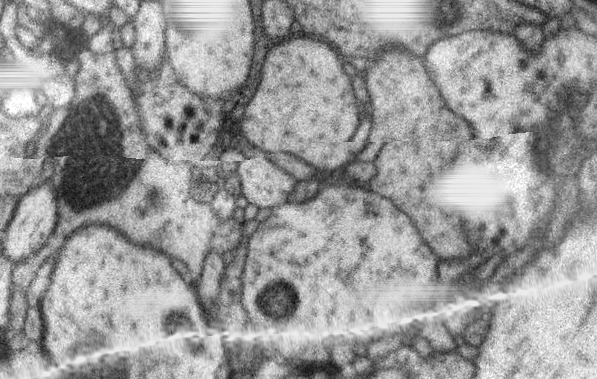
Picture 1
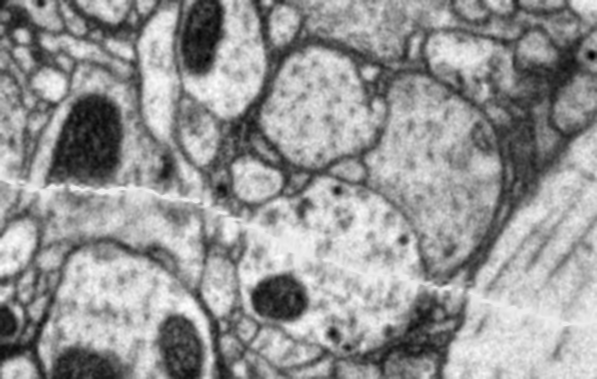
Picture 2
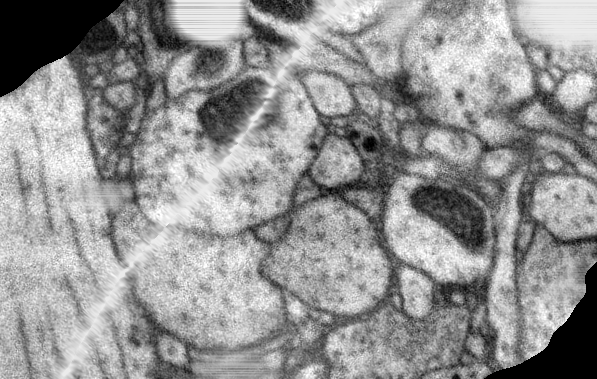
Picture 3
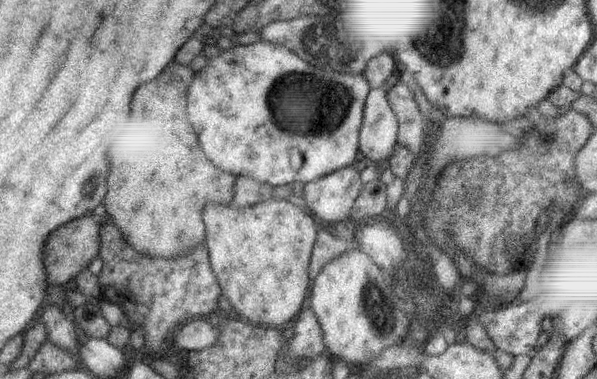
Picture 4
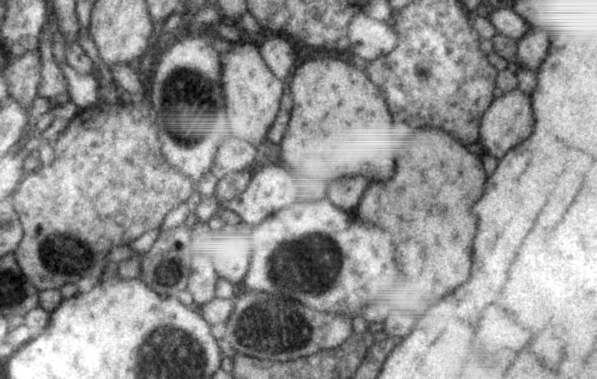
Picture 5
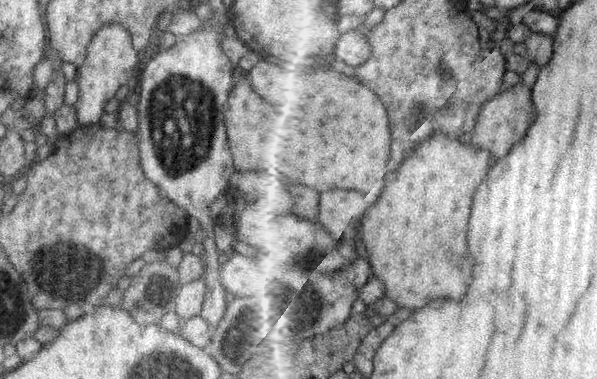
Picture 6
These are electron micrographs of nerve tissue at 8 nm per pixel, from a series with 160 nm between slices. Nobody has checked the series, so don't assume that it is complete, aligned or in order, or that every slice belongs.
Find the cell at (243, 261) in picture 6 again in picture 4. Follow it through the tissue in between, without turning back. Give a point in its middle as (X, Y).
(375, 138)

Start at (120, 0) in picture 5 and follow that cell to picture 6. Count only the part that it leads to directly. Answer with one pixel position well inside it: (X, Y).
(112, 58)

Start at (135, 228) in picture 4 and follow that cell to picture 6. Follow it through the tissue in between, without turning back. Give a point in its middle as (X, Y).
(415, 236)

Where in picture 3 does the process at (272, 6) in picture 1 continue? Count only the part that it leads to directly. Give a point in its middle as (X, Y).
(416, 292)

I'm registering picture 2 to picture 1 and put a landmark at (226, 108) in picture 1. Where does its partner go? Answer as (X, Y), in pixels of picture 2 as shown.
(237, 106)

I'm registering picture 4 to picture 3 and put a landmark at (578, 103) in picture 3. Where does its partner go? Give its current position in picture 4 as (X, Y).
(549, 327)

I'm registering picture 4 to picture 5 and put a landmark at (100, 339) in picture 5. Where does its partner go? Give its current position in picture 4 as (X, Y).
(506, 53)

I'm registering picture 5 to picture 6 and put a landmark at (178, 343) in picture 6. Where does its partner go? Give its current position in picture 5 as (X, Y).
(187, 326)

